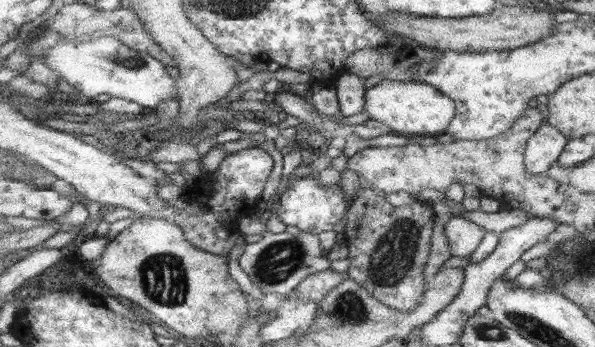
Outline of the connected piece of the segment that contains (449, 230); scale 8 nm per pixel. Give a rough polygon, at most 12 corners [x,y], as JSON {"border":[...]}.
{"border":[[453,216],[444,232],[453,257],[471,257],[488,231]]}

